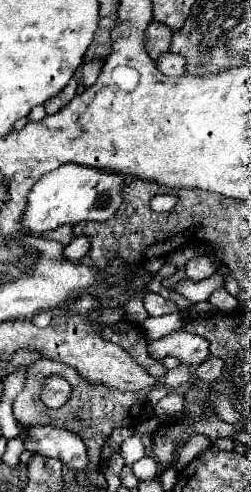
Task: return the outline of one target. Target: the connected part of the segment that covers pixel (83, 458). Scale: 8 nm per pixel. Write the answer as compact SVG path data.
M31 426L23 432L25 450L47 458L59 458L71 470L81 472L87 468L87 450L83 440L65 428Z

